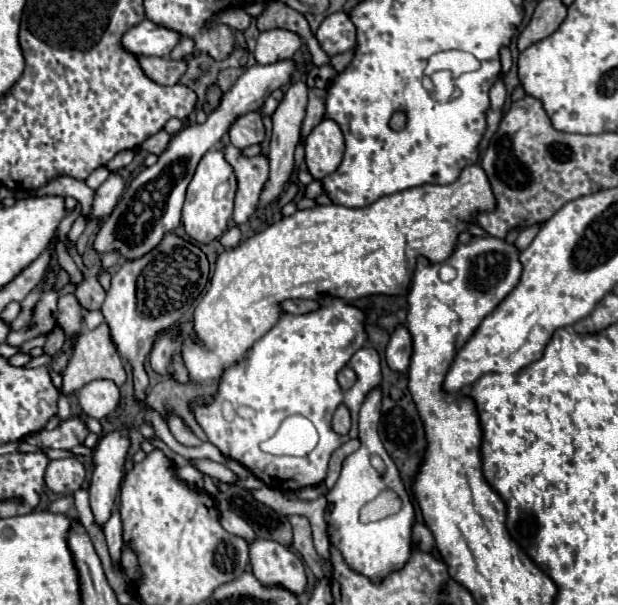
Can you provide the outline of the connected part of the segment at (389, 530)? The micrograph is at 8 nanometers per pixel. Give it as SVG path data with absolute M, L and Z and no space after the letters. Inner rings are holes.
M373 389L367 397L367 401L361 407L359 413L359 449L353 451L349 457L343 461L341 475L331 491L327 491L327 501L329 501L329 517L327 517L327 535L331 545L343 555L345 563L349 569L355 573L365 575L371 581L381 581L385 579L391 571L401 571L405 563L411 559L413 543L411 543L411 533L415 525L415 507L413 501L397 473L397 467L393 459L387 455L379 435L377 435L377 423L379 423L379 393L381 389ZM375 457L383 463L381 467L375 467ZM383 489L393 489L397 497L401 499L403 507L399 513L389 515L381 521L375 523L361 523L359 521L359 511L363 505L373 501Z

